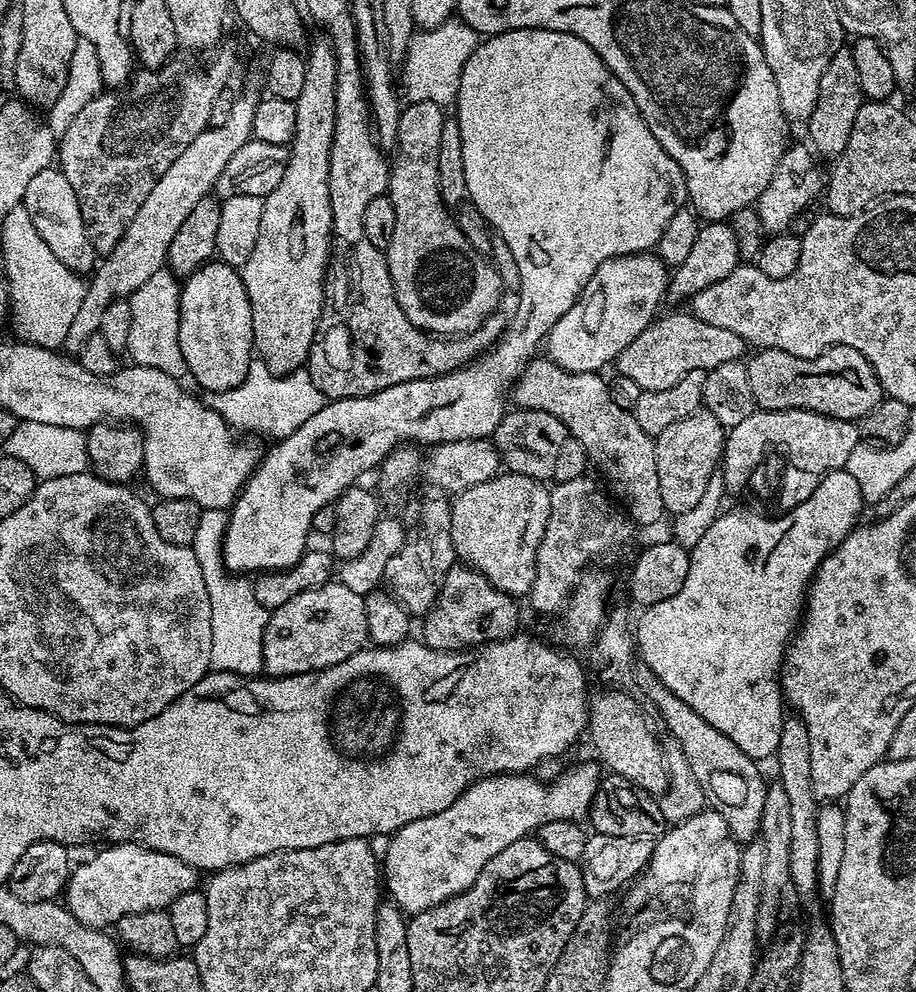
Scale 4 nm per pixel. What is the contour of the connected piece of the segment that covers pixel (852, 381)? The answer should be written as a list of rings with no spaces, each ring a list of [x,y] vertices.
[[[835,344],[833,348],[826,348],[824,351],[819,352],[814,358],[798,358],[794,354],[786,354],[782,350],[777,348],[760,348],[757,351],[757,356],[753,360],[747,361],[748,373],[750,374],[750,391],[754,394],[754,402],[757,409],[766,412],[781,412],[782,410],[810,410],[811,412],[817,412],[823,416],[829,416],[835,420],[851,420],[853,422],[859,422],[863,420],[866,413],[870,410],[874,410],[874,406],[878,406],[882,399],[882,389],[878,378],[874,374],[872,364],[866,362],[866,358],[862,358],[862,354],[858,350],[854,350],[850,346],[842,346],[841,344]]]

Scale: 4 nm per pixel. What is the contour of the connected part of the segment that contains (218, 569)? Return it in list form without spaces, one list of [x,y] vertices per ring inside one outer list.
[[[205,508],[198,522],[198,534],[194,534],[191,550],[202,566],[202,578],[206,578],[206,594],[210,594],[210,626],[212,645],[210,658],[212,668],[218,672],[229,672],[256,678],[264,672],[262,646],[270,615],[269,609],[254,598],[252,584],[243,575],[229,572],[224,564],[224,535],[228,529],[229,513],[222,508]]]

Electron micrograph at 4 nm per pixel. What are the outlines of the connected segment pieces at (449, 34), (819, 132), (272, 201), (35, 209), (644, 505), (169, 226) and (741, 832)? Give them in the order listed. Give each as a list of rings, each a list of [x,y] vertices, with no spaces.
[[[459,18],[447,20],[445,24],[440,24],[437,28],[417,31],[409,42],[408,52],[402,61],[402,67],[404,67],[403,95],[409,101],[425,100],[441,106],[451,105],[458,94],[462,70],[466,62],[470,62],[470,54],[474,54],[477,43],[476,31]]]
[[[845,46],[834,54],[834,58],[830,58],[830,66],[826,66],[820,79],[818,102],[814,106],[814,114],[810,114],[806,122],[807,143],[821,157],[835,158],[842,155],[846,150],[846,142],[850,142],[850,130],[854,130],[854,118],[858,118],[858,110],[864,103],[866,97],[858,82],[858,69],[854,67],[852,49]]]
[[[320,38],[310,44],[307,45],[308,52],[306,51],[306,78],[302,94],[298,94],[295,100],[296,129],[288,148],[286,174],[275,190],[264,197],[258,242],[254,242],[254,250],[250,250],[250,258],[242,269],[246,294],[250,298],[254,352],[276,376],[288,376],[291,372],[301,371],[307,365],[308,356],[317,343],[316,324],[318,328],[322,320],[326,273],[330,268],[330,249],[334,243],[328,175],[336,125],[334,90],[338,82],[338,66],[332,43],[327,38]]]
[[[59,167],[42,170],[42,174],[30,181],[30,186],[26,186],[23,206],[39,234],[42,234],[43,242],[50,246],[50,251],[58,258],[58,262],[62,262],[62,266],[81,274],[91,273],[97,267],[98,253],[90,242],[90,234],[86,234],[86,222],[82,222],[78,194],[74,194],[74,186],[66,182],[66,174]]]
[[[533,358],[519,380],[512,385],[510,400],[511,403],[513,400],[516,408],[542,410],[546,414],[554,414],[554,418],[558,418],[567,428],[569,437],[582,442],[588,452],[591,467],[597,468],[608,479],[607,491],[619,501],[633,525],[656,524],[660,519],[665,519],[666,513],[662,506],[662,493],[658,491],[658,465],[654,463],[655,439],[646,434],[642,426],[638,426],[638,418],[634,418],[631,411],[622,410],[622,406],[614,403],[614,398],[610,398],[608,380],[602,377],[603,375],[595,372],[567,372],[553,360]]]
[[[252,88],[246,89],[244,93],[241,91],[232,104],[230,119],[222,126],[205,128],[202,134],[198,134],[198,138],[194,138],[194,142],[190,142],[190,146],[186,146],[186,150],[182,150],[182,154],[178,154],[178,158],[174,158],[174,162],[170,162],[166,174],[154,182],[154,190],[146,194],[146,202],[142,202],[134,222],[130,222],[118,246],[108,252],[91,273],[84,289],[82,306],[62,345],[65,353],[79,354],[89,338],[99,333],[106,306],[115,300],[128,298],[165,267],[170,241],[174,234],[178,234],[182,221],[190,215],[194,206],[198,206],[198,202],[202,202],[204,196],[213,191],[218,174],[226,170],[226,162],[230,162],[235,152],[253,139],[254,110],[261,98],[261,93],[256,93]]]
[[[637,662],[632,666],[631,683],[636,683],[635,691],[641,697],[647,698],[658,706],[658,711],[664,719],[664,727],[667,734],[673,736],[675,743],[689,763],[690,771],[697,779],[698,786],[702,788],[702,794],[707,800],[707,807],[713,812],[722,814],[722,818],[728,827],[731,839],[737,842],[752,842],[757,839],[760,831],[760,819],[762,808],[766,806],[766,790],[768,784],[760,773],[761,765],[751,760],[726,734],[720,730],[714,730],[710,722],[706,722],[686,702],[675,696],[654,674],[649,664]]]

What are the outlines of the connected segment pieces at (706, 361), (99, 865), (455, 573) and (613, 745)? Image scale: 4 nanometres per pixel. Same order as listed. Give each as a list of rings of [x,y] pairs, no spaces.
[[[691,314],[668,316],[642,330],[642,334],[616,357],[614,368],[619,375],[638,382],[641,390],[666,390],[666,386],[674,386],[678,378],[686,378],[690,370],[708,372],[714,366],[722,366],[722,362],[741,359],[744,351],[744,340],[730,330],[722,330],[722,326],[710,326],[710,322],[697,320]]]
[[[140,844],[104,846],[97,856],[71,869],[66,885],[66,907],[78,922],[91,928],[111,929],[126,914],[167,909],[178,894],[197,891],[197,869],[170,854]]]
[[[454,566],[442,582],[442,590],[434,606],[423,617],[422,642],[439,652],[463,652],[482,644],[495,644],[517,635],[520,608],[513,597],[495,588],[481,572],[467,566]]]
[[[612,688],[591,697],[588,705],[587,735],[592,735],[592,744],[600,755],[599,763],[614,776],[626,778],[634,786],[651,796],[661,797],[668,786],[668,770],[665,749],[660,746],[657,733],[645,725],[641,701],[631,691],[619,692]]]

